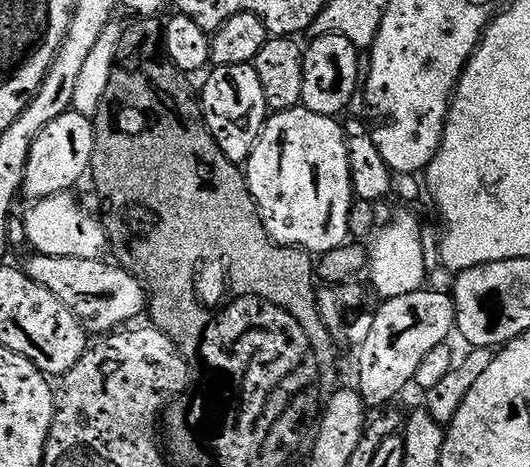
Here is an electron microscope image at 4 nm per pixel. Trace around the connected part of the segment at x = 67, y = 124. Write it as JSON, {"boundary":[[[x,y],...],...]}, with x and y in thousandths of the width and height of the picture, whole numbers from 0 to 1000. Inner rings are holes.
{"boundary":[[[138,236],[121,238],[92,259],[68,291],[51,338],[42,390],[43,418],[64,426],[91,426],[126,413],[170,366],[177,325],[179,283],[175,259]]]}

